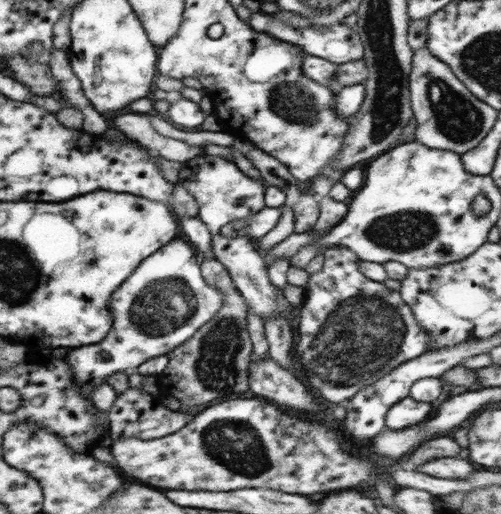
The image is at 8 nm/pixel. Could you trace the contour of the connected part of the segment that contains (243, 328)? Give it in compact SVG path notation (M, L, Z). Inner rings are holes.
M205 258L200 264L200 269L206 282L223 292L222 300L224 301L218 313L207 324L196 330L189 340L186 340L167 355L168 365L166 369L155 376L161 388L167 390L168 394L183 402L185 406L201 406L201 404L209 404L213 400L223 402L223 400L231 400L231 396L237 396L237 394L243 394L243 392L250 390L248 376L253 354L252 342L247 330L247 306L243 303L239 292L235 291L234 282L229 276L228 270L216 258Z

